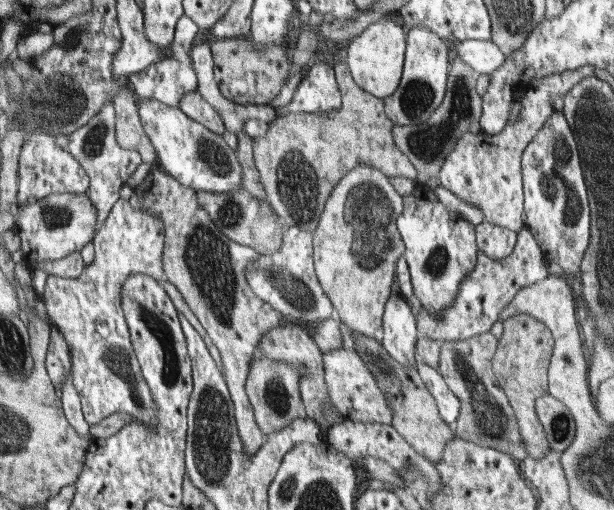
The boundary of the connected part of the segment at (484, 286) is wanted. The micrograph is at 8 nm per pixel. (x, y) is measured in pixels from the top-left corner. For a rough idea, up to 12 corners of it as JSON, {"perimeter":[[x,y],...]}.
{"perimeter":[[526,226],[514,250],[477,265],[440,315],[420,307],[430,339],[488,332],[529,284],[549,274]]}

